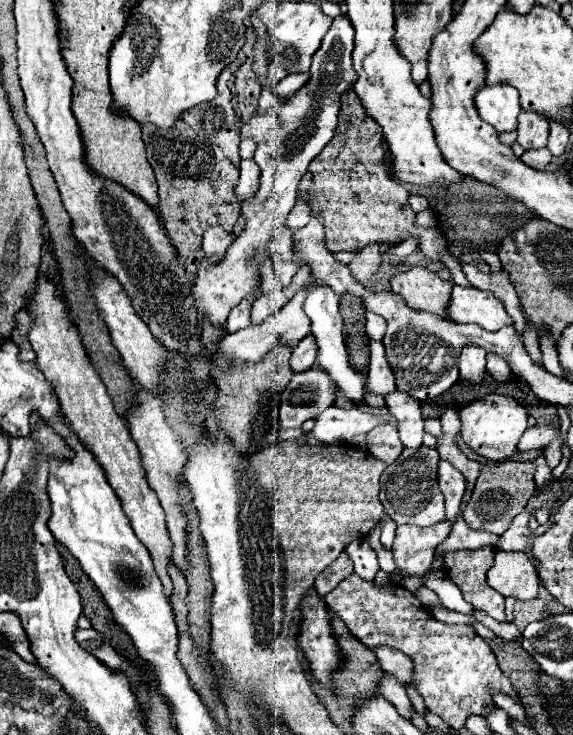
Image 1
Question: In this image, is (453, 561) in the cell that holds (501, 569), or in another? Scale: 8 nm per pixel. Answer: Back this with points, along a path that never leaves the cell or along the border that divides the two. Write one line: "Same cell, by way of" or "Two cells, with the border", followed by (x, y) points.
Two cells, with the border (497, 549), (493, 555), (492, 567), (488, 570), (488, 573), (486, 574), (487, 585), (505, 597)

